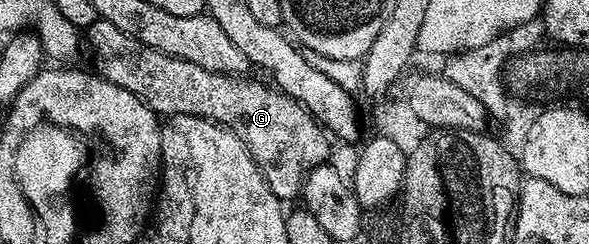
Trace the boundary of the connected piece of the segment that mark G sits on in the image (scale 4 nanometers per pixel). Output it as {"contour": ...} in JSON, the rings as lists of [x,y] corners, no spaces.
{"contour":[[[97,17],[94,25],[88,27],[86,42],[87,45],[88,42],[92,45],[92,54],[96,57],[95,69],[100,77],[138,96],[138,100],[145,102],[157,116],[174,114],[198,116],[207,121],[216,122],[233,133],[250,152],[254,164],[259,168],[260,175],[265,178],[270,191],[281,200],[299,199],[304,188],[304,177],[314,167],[323,166],[329,161],[330,138],[324,127],[312,117],[302,103],[296,102],[287,94],[280,93],[271,85],[262,86],[254,82],[250,76],[210,72],[206,68],[198,68],[198,64],[190,64],[190,60],[178,60],[174,56],[158,52],[134,40],[134,36],[126,36],[118,28],[114,28],[114,24],[110,24],[102,17]]]}

